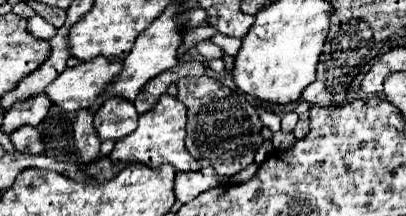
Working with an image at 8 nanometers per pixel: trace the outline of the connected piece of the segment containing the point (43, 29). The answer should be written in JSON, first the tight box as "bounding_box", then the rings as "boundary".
{"bounding_box":[29,16,57,38],"boundary":[[[33,16],[33,18],[29,18],[29,32],[37,38],[53,38],[57,28],[53,24],[49,24],[47,20],[43,20],[41,16]]]}

